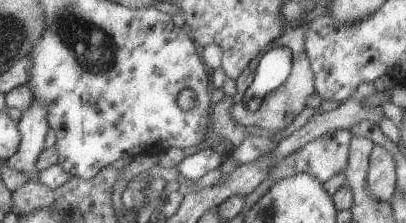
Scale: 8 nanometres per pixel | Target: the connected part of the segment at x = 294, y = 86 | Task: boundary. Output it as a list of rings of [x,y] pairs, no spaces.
[[[302,23],[297,27],[287,27],[285,33],[276,39],[275,43],[271,47],[277,46],[289,46],[294,53],[294,64],[291,75],[289,79],[278,87],[268,93],[263,100],[263,105],[259,108],[259,111],[252,112],[247,104],[244,102],[244,93],[253,85],[253,82],[256,78],[257,66],[259,61],[261,61],[262,54],[257,55],[253,61],[247,66],[245,71],[242,71],[242,74],[235,80],[237,83],[237,93],[233,96],[233,105],[230,109],[230,116],[234,121],[236,121],[241,126],[257,125],[259,127],[271,130],[271,131],[280,131],[289,127],[297,115],[303,113],[305,109],[305,103],[309,99],[309,95],[316,93],[316,77],[315,72],[312,68],[312,63],[310,62],[308,56],[308,49],[306,48],[306,39],[310,33],[309,24]]]

